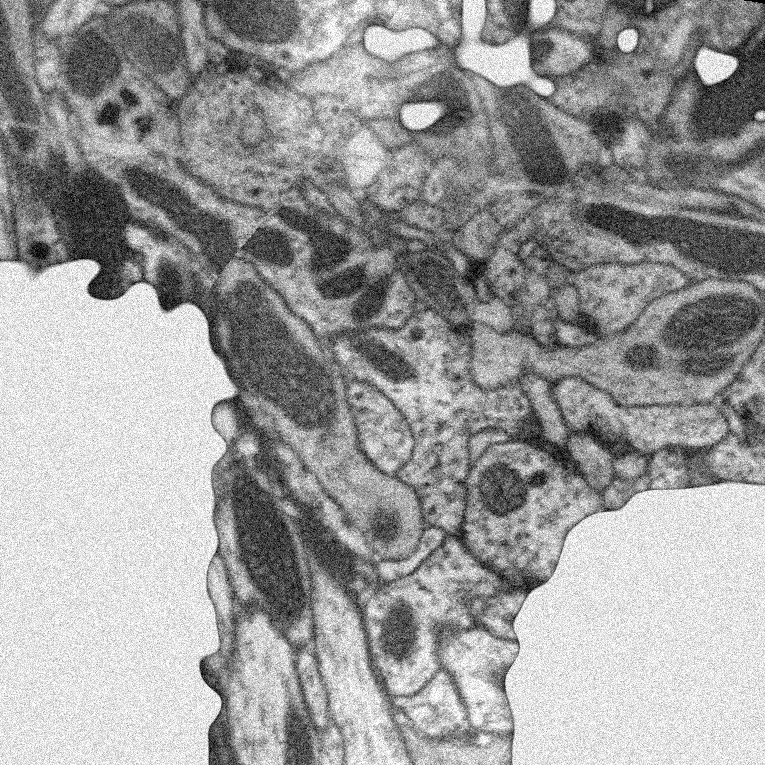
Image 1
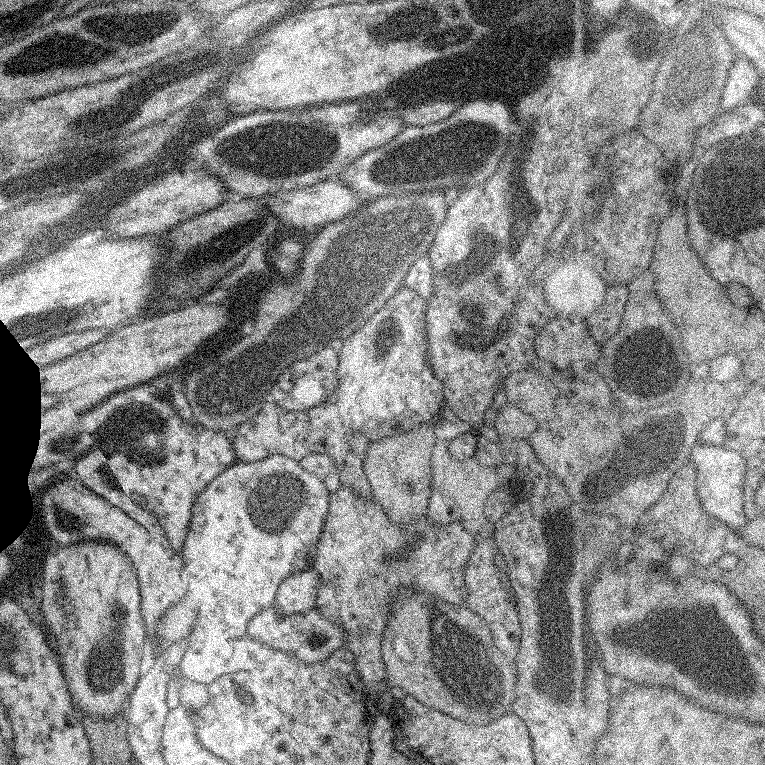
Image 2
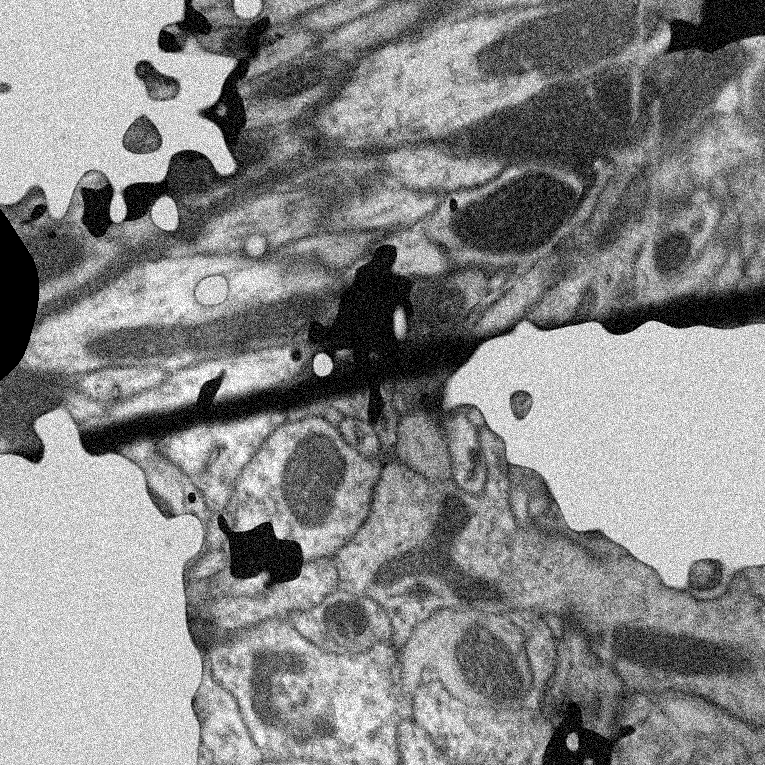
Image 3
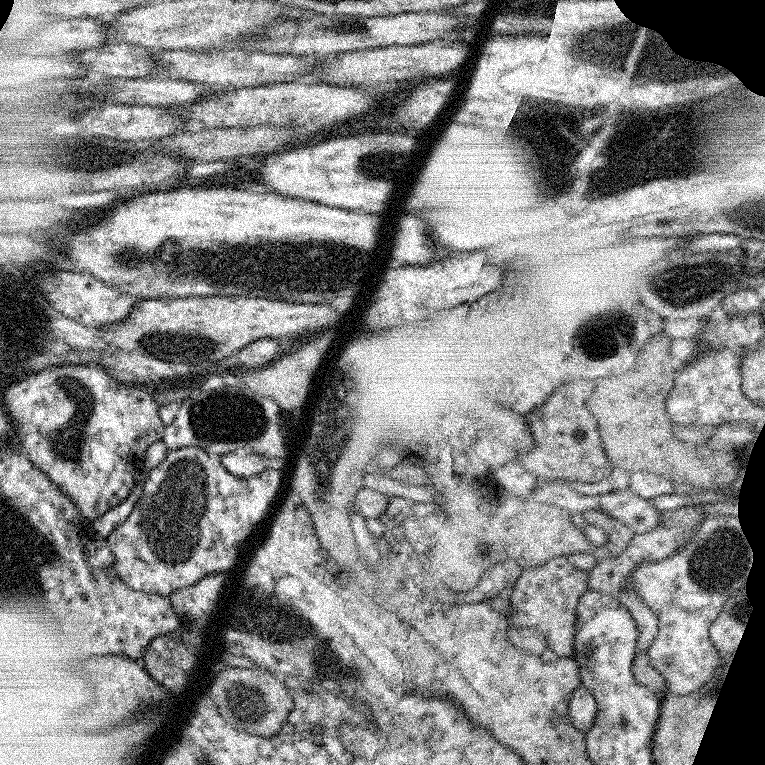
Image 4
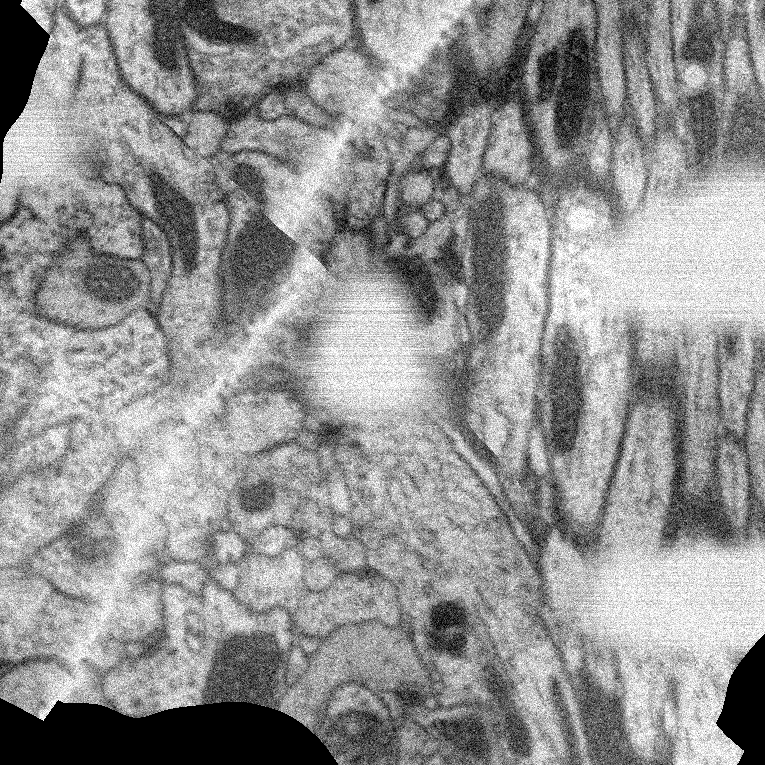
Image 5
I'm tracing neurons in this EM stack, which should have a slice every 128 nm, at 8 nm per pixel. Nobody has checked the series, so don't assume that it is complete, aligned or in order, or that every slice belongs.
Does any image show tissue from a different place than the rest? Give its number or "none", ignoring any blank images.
none

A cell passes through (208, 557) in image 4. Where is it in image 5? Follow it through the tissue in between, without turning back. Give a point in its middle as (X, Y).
(354, 161)

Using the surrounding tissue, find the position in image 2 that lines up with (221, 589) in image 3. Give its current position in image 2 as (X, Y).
(212, 650)

